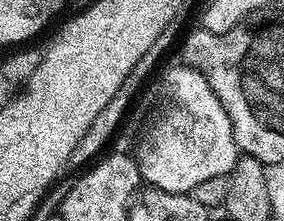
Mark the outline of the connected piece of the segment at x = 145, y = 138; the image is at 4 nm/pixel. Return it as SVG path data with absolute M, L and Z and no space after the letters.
M185 64L164 71L158 82L154 104L140 128L134 151L141 179L167 193L187 195L194 186L208 178L227 177L239 154L229 115L205 76Z

